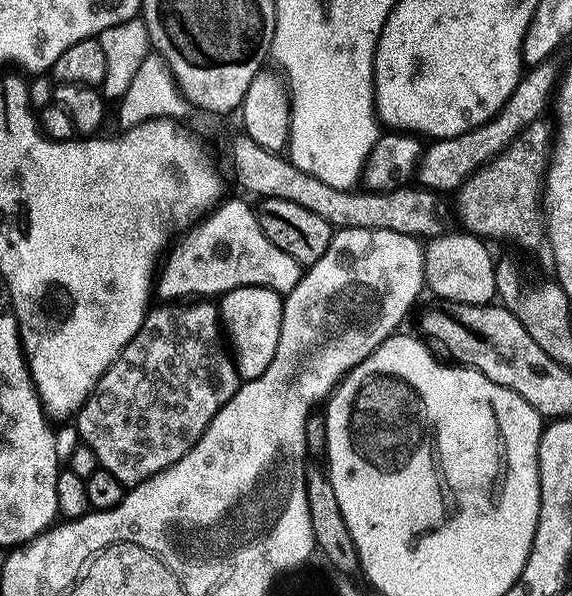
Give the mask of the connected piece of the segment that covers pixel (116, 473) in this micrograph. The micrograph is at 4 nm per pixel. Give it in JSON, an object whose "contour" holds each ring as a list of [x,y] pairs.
{"contour":[[[187,302],[182,306],[161,307],[165,308],[157,309],[158,307],[156,307],[148,315],[137,338],[133,338],[133,342],[129,342],[129,346],[125,346],[125,350],[117,358],[117,362],[113,362],[111,369],[101,378],[101,382],[95,388],[95,393],[83,403],[83,408],[77,413],[80,441],[90,447],[93,454],[96,455],[100,469],[107,471],[124,486],[144,484],[149,478],[153,478],[157,474],[169,470],[177,462],[181,462],[181,458],[185,458],[185,454],[189,454],[195,449],[197,442],[209,430],[213,418],[217,418],[219,411],[239,393],[241,387],[239,370],[236,368],[232,353],[225,343],[225,332],[221,327],[220,305],[215,302]]]}

